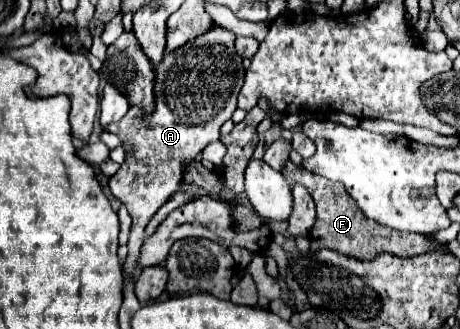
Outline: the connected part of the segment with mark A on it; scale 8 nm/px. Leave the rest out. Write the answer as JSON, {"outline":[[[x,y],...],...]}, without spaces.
{"outline":[[[212,25],[212,31],[198,35],[196,39],[190,39],[184,47],[178,47],[176,51],[164,53],[162,61],[156,65],[156,79],[154,79],[154,95],[156,95],[156,107],[152,115],[144,115],[140,107],[130,107],[124,119],[110,123],[104,127],[104,131],[116,133],[120,139],[130,139],[132,151],[126,153],[126,163],[108,179],[108,189],[110,193],[122,201],[122,205],[128,209],[132,217],[132,231],[130,231],[130,241],[128,241],[128,257],[126,257],[126,273],[128,275],[138,275],[138,255],[140,247],[146,239],[146,225],[152,219],[152,215],[166,203],[166,199],[178,191],[184,179],[184,167],[212,141],[220,139],[220,127],[232,117],[236,111],[236,97],[242,89],[244,83],[244,67],[242,67],[242,57],[234,49],[236,35],[220,25]]]}

